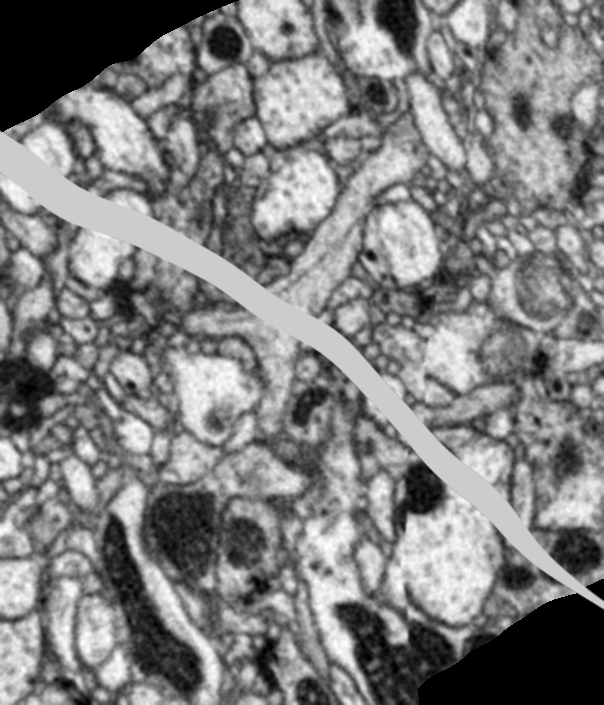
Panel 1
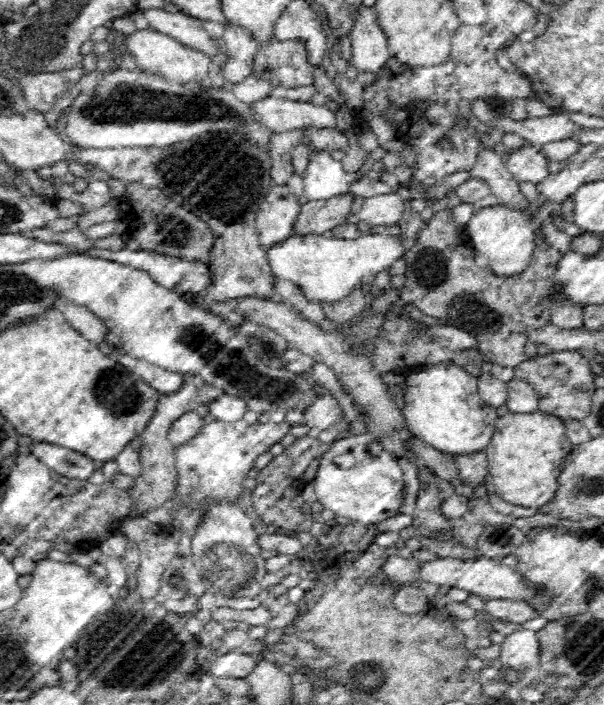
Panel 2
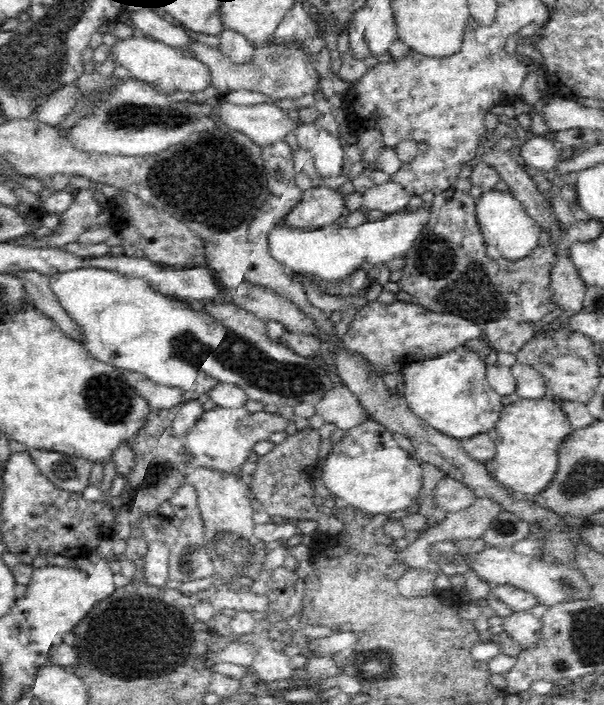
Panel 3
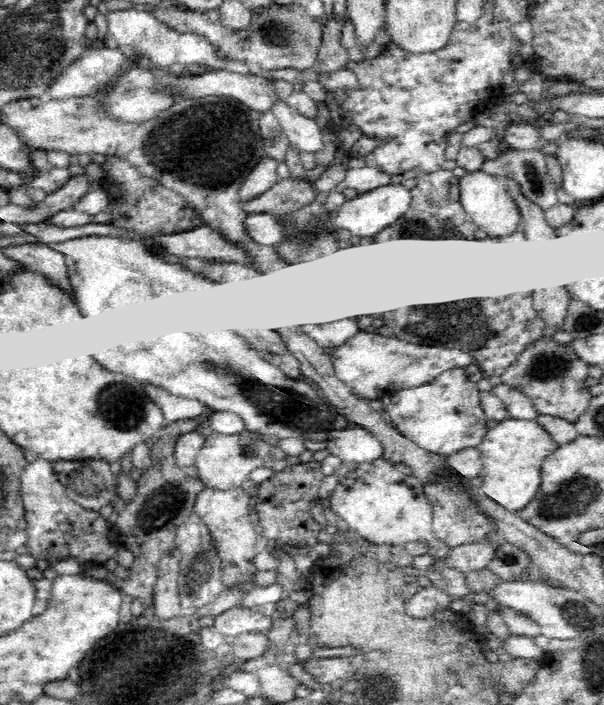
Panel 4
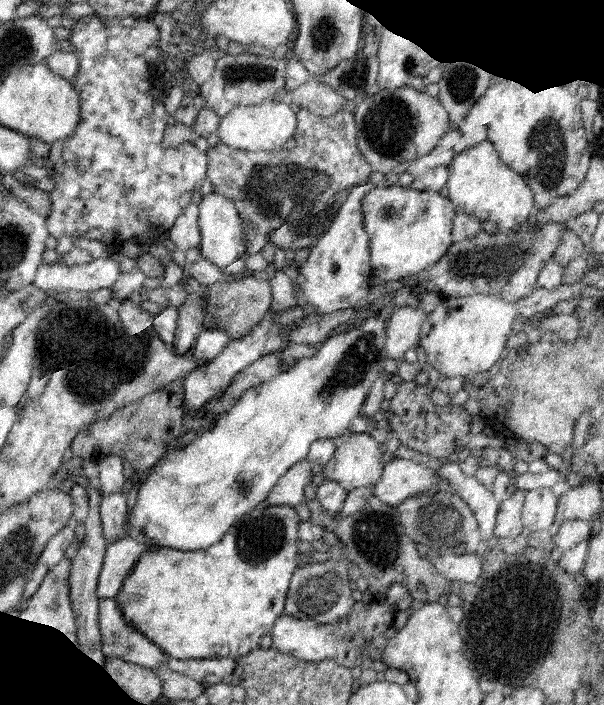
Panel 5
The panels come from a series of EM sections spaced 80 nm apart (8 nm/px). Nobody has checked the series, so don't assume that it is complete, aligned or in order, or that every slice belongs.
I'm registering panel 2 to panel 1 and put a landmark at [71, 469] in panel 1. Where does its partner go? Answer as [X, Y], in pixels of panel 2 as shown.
[324, 115]

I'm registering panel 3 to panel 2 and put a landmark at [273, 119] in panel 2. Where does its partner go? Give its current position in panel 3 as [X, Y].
[267, 130]

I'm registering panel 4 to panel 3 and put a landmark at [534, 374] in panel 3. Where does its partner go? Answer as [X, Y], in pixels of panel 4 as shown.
[522, 398]

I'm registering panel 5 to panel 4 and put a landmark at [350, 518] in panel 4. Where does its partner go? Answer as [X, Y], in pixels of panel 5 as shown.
[463, 371]

